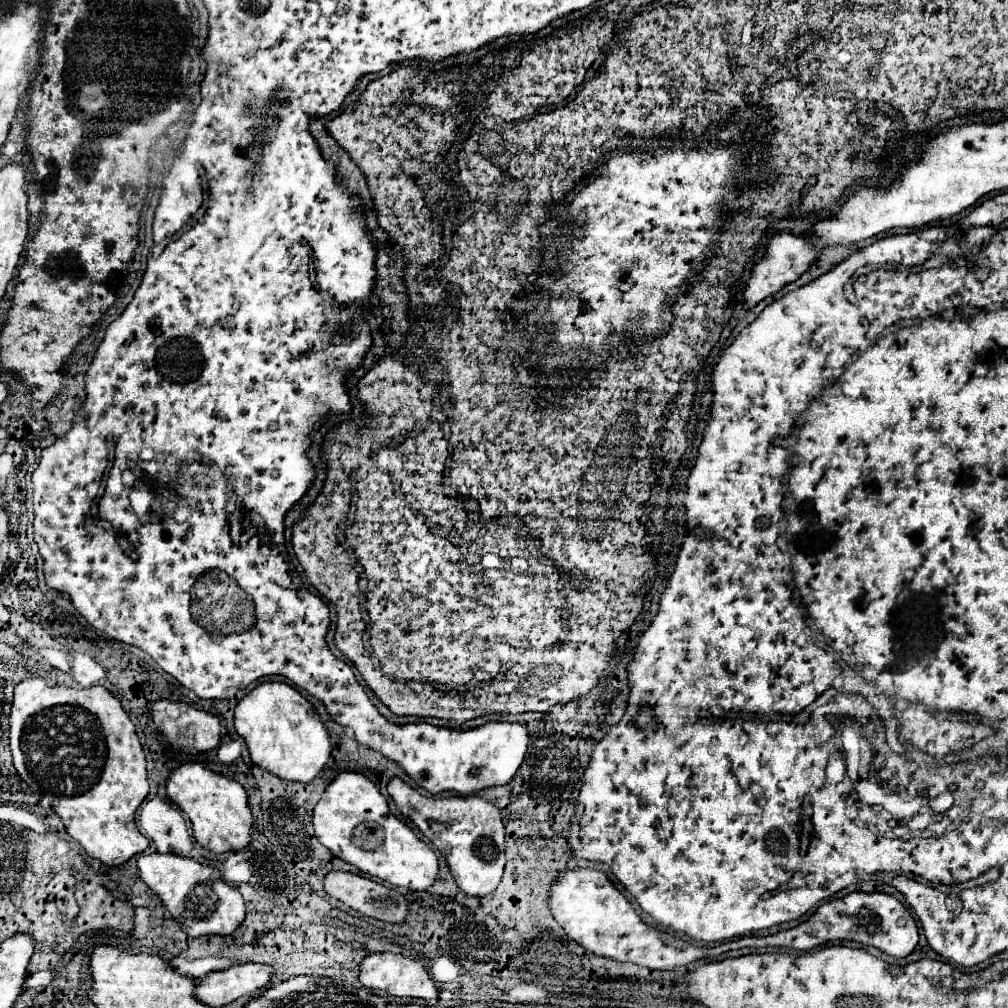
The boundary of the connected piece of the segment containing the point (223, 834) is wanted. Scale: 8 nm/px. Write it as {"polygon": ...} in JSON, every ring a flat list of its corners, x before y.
{"polygon":[[189,762,171,772,167,782,167,796,189,816,195,840,205,850,223,854,245,852,249,848,253,834,253,816,247,804,247,794,239,782,207,770,199,762]]}

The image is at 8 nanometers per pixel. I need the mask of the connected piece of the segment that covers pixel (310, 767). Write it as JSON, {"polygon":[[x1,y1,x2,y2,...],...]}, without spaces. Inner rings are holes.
{"polygon":[[263,682,235,708,235,732,245,740,255,766,291,782,311,782,327,764,331,740,317,710,293,686]]}

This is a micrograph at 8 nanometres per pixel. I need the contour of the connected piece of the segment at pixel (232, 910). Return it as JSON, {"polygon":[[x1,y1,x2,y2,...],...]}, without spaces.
{"polygon":[[159,852,141,854,137,866,141,880,155,896,161,898,171,916,183,926,187,936,231,936,245,920,245,902,241,892,235,886,225,884,217,868,199,864,191,858,181,858,177,854]]}

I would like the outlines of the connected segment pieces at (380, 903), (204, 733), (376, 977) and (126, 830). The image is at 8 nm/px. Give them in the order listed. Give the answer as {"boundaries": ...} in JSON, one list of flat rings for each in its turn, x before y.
{"boundaries":[[[329,872,325,876,325,892,335,898,335,900,341,900,345,906,365,914,365,916,371,916,371,918,377,918,377,920,383,920,383,922,391,922,391,924,401,924,405,922,407,914,409,914,409,900,397,890,397,888,387,888,379,882,373,882,369,878,361,878,357,874,349,874,349,872]],[[157,700,157,702,151,704,149,714,151,714,151,720,153,720,155,728,165,738,165,742,177,752,187,752,187,754,195,756,199,752,207,752,207,750,219,748,221,724,219,724,219,718,215,714,211,714,211,712,203,712,203,710,191,708,189,704,181,704,181,702]],[[389,952,365,956,365,960,359,964,359,982,361,982,365,988,385,990,385,992,389,992,391,996,427,1000,429,1006,433,1006,433,1004,437,1002,437,994,439,994,435,982,429,978,429,974,425,972,425,968,423,968,419,962,409,960,409,958,405,958,405,956,399,956,399,954,389,954]],[[27,678,15,686,9,734,17,774,33,792,51,798,51,808,63,820,67,834,75,838,91,858,101,860,105,866,119,866,147,850,149,840,135,826,135,812,149,794,145,754,131,718,109,690,103,686,75,690,49,686,41,678]]]}

